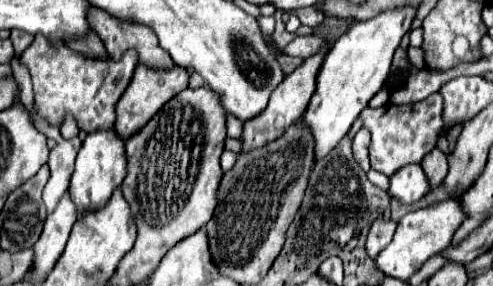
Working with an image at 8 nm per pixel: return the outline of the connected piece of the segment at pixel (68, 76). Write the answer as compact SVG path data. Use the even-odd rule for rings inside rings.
M36 34L34 42L18 56L18 60L30 70L36 114L52 126L62 126L66 114L72 114L78 120L80 130L86 132L112 128L114 104L130 84L132 74L138 66L136 50L128 50L118 62L84 58L64 44L48 44L42 34Z

